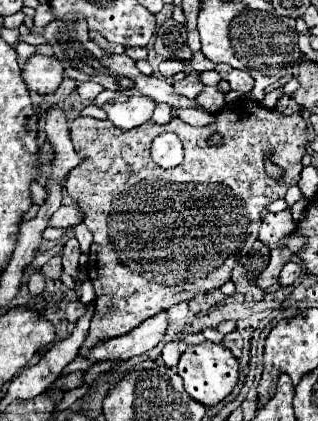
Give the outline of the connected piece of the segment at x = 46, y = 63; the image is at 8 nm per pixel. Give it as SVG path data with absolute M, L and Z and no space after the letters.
M33 54L21 68L21 76L29 90L37 94L51 94L63 80L63 66L55 56Z

